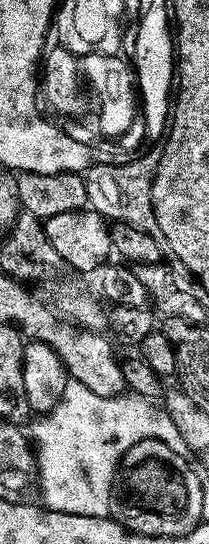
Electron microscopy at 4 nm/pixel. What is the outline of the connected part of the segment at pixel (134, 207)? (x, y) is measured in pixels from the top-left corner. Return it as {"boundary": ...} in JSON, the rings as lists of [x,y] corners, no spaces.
{"boundary":[[[154,149],[154,151],[148,151],[145,153],[145,155],[137,154],[135,157],[137,159],[132,159],[129,161],[129,163],[100,163],[100,161],[93,162],[92,166],[88,168],[86,174],[84,175],[84,184],[86,185],[86,193],[88,194],[88,207],[91,208],[91,210],[97,211],[100,215],[104,216],[105,220],[111,221],[112,223],[125,223],[126,225],[134,225],[134,229],[138,229],[142,233],[146,233],[150,237],[154,237],[154,241],[158,241],[159,243],[164,243],[164,234],[162,233],[162,229],[158,229],[158,221],[154,217],[154,205],[152,204],[152,186],[154,185],[154,177],[156,176],[156,170],[158,169],[158,165],[160,164],[160,151]]]}

